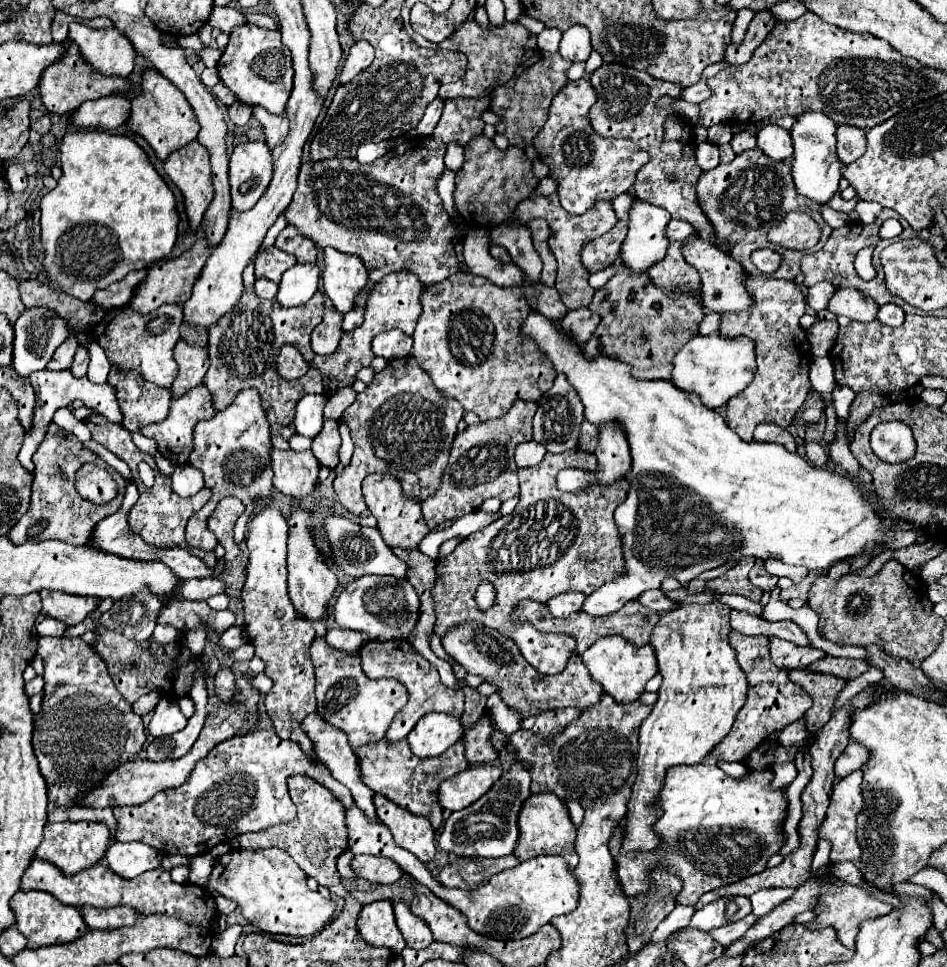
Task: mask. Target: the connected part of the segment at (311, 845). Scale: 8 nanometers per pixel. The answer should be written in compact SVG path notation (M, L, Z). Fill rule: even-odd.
M291 775L287 779L289 795L295 799L297 817L289 823L279 823L259 833L239 835L239 845L245 849L263 849L263 847L281 847L287 851L297 865L307 873L307 877L315 877L319 885L327 887L331 895L345 897L347 889L343 887L335 861L347 849L347 827L345 827L345 807L343 803L321 783L307 775Z

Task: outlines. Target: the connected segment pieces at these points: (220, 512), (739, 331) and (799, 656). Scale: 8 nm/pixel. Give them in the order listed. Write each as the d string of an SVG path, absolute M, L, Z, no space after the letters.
M225 497L219 501L215 511L209 515L207 525L215 533L217 541L225 547L225 561L233 561L239 555L239 547L233 541L233 525L237 517L245 511L243 503L235 497Z
M747 276L745 289L753 299L753 307L739 313L721 313L719 335L723 337L749 337L755 343L757 371L753 381L727 403L727 425L743 439L753 440L753 431L763 421L773 421L781 427L789 427L795 413L803 405L811 391L809 381L809 341L805 329L799 325L799 317L805 313L805 297L799 285L791 279Z
M779 637L771 639L771 659L781 669L805 669L807 665L823 659L827 653L813 647L799 647Z

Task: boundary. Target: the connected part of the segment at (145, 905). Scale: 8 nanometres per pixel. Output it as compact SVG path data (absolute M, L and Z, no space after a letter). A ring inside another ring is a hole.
M33 857L27 871L21 877L21 891L31 891L31 889L47 891L47 893L55 895L61 903L73 905L73 907L91 905L91 907L105 909L105 907L113 907L113 905L125 905L125 907L135 909L141 915L149 915L149 913L175 915L187 923L197 925L197 927L213 925L215 915L217 915L215 899L207 893L207 889L203 889L199 885L191 885L191 883L185 883L185 885L173 883L169 879L169 871L165 871L163 867L145 871L145 875L139 875L137 879L121 879L117 873L109 871L109 867L105 867L103 863L87 867L83 871L79 871L77 875L65 875L53 863Z

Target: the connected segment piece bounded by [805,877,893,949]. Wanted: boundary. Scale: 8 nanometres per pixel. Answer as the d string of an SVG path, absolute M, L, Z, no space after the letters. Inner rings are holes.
M821 877L819 881L829 881L833 889L829 889L827 893L823 893L823 895L819 897L819 903L817 903L817 907L813 909L813 911L815 911L815 921L805 923L805 927L811 929L811 931L815 931L815 929L819 929L819 927L833 927L833 929L837 931L837 939L839 939L847 949L853 949L853 943L855 943L855 937L857 937L857 927L859 927L861 921L873 919L873 917L881 917L881 915L887 915L889 911L893 911L893 905L875 899L875 897L869 895L869 891L863 889L863 887L849 885L849 883L837 881L837 879L833 879L833 877Z

